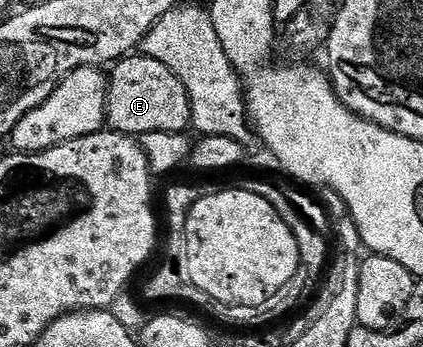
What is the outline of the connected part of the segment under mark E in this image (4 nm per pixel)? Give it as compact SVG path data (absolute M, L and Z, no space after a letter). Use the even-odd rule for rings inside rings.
M137 52L120 59L108 71L107 77L109 91L105 120L108 129L130 136L147 132L183 134L190 129L193 117L187 88L179 84L179 76L175 76L167 64L159 64L159 60L151 60L148 54Z

